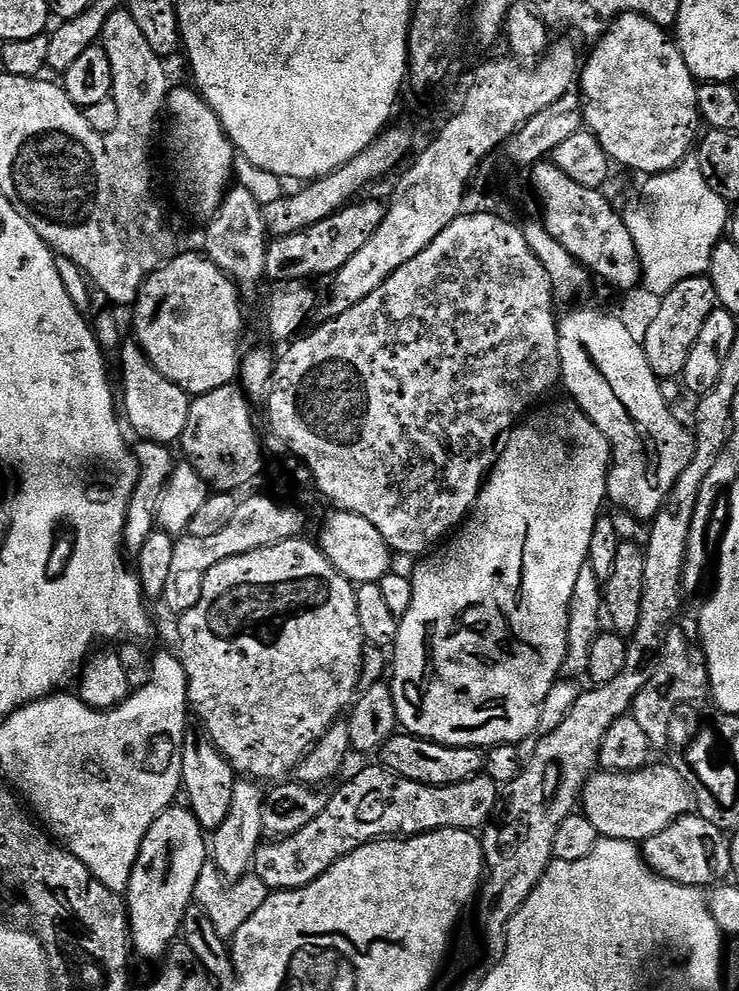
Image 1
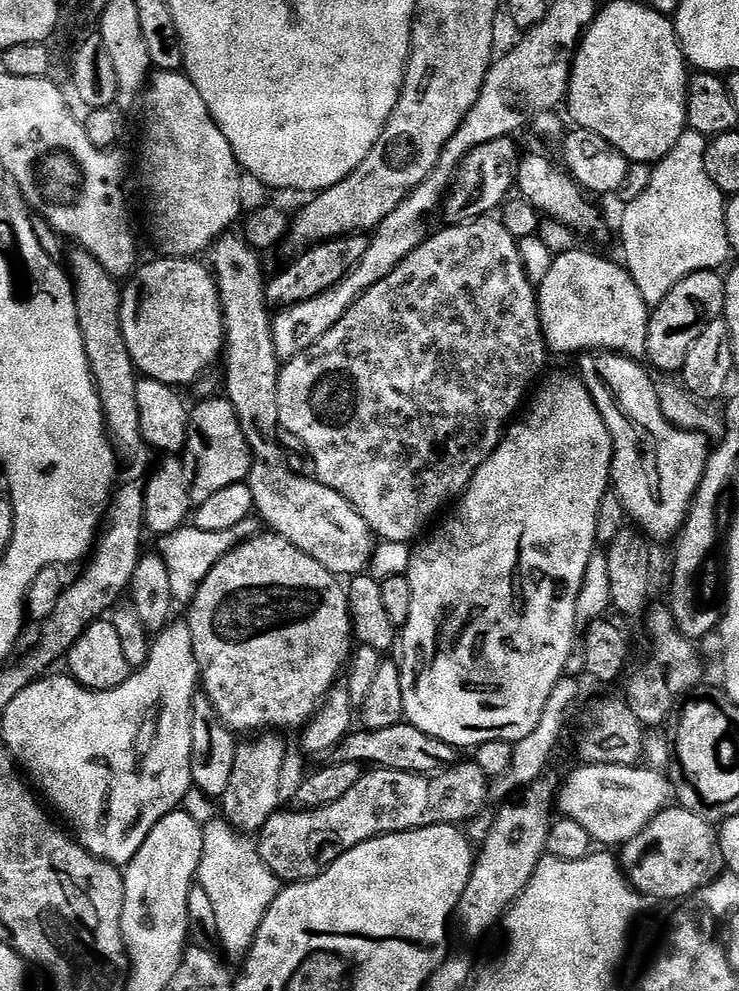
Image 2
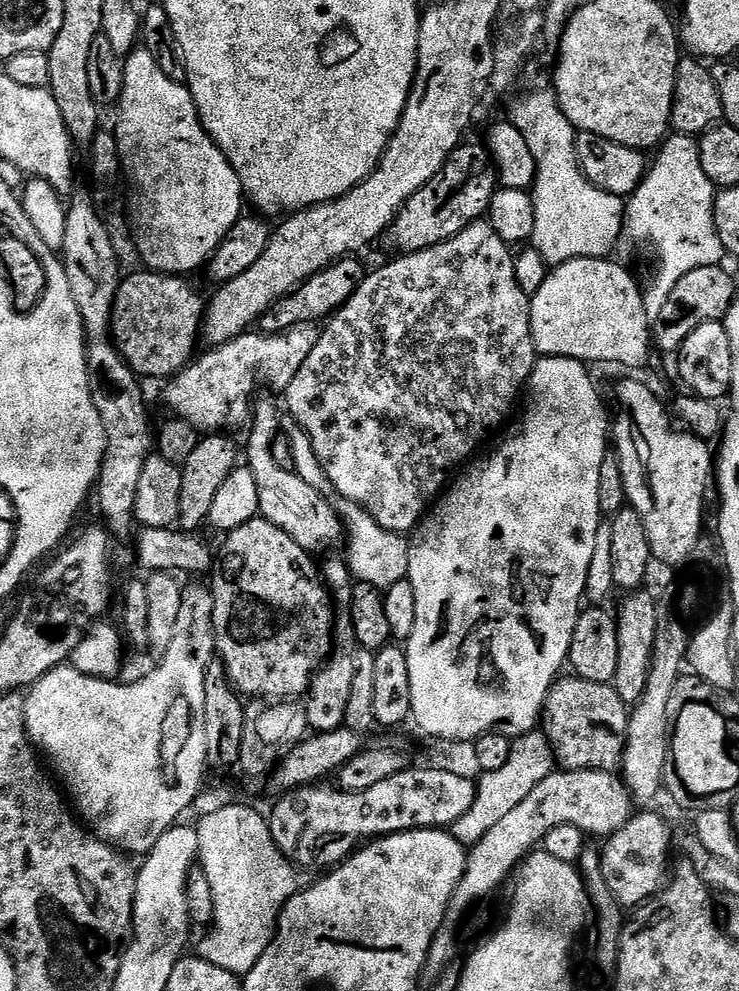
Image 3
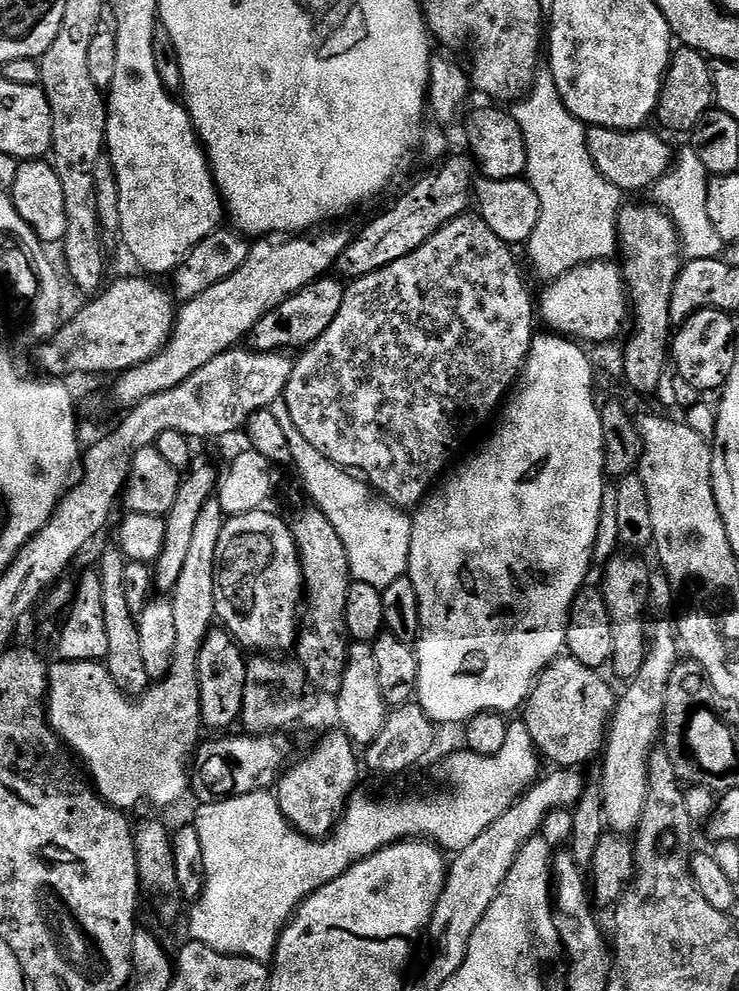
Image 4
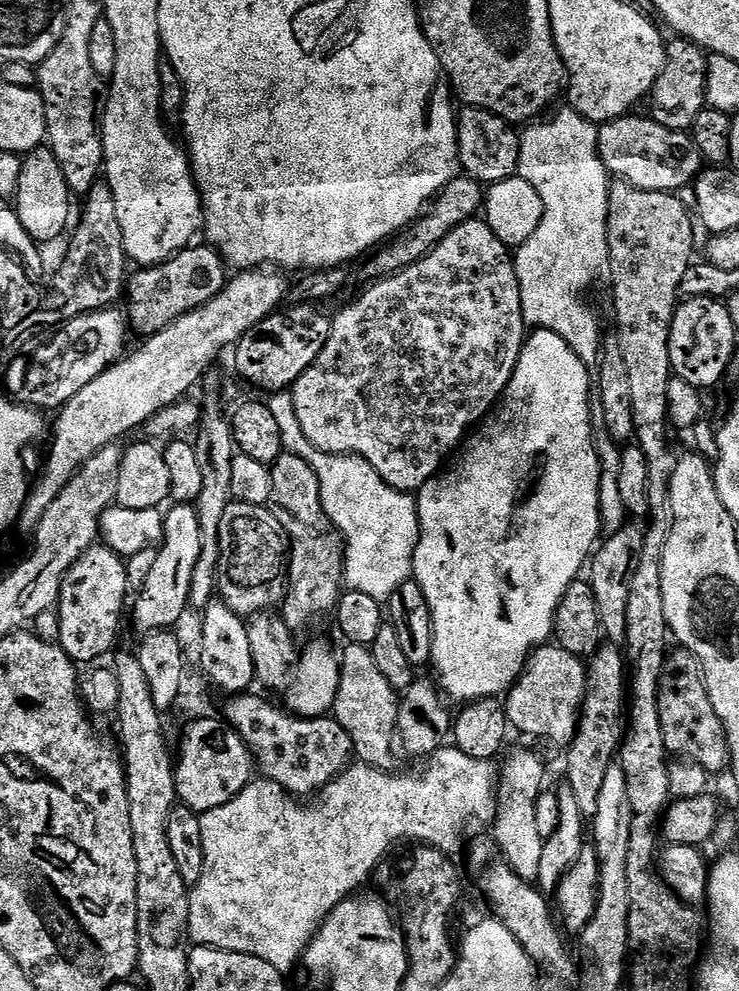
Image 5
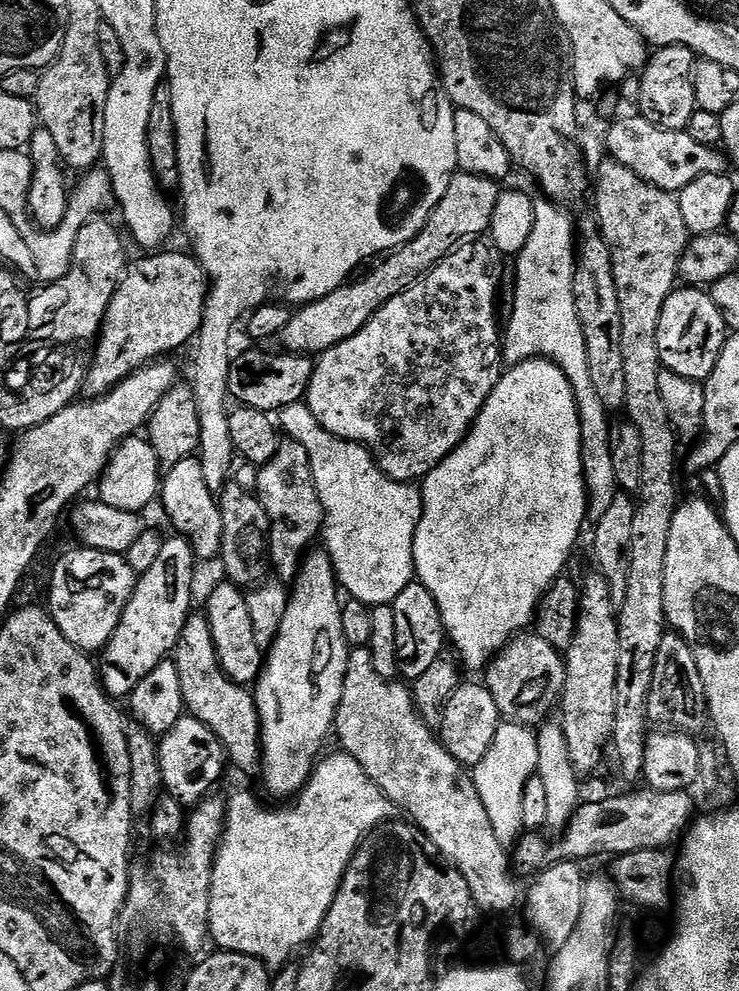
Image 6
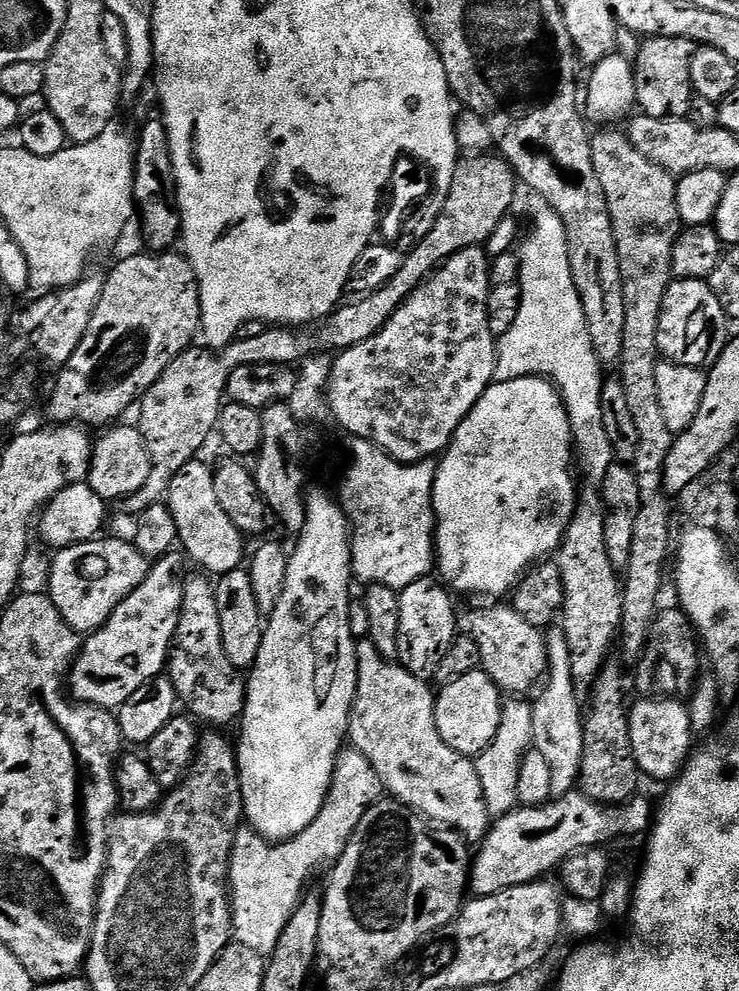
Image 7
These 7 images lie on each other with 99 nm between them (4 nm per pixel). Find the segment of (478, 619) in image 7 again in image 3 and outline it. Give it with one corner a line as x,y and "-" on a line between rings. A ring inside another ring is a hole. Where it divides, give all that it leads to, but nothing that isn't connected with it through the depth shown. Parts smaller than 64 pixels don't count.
575,674
569,677
569,680
557,679
552,685
542,713
542,731
548,737
555,763
570,772
615,773
624,763
624,747
628,741
629,705
624,704
622,698
618,698
616,689
611,684
586,682

